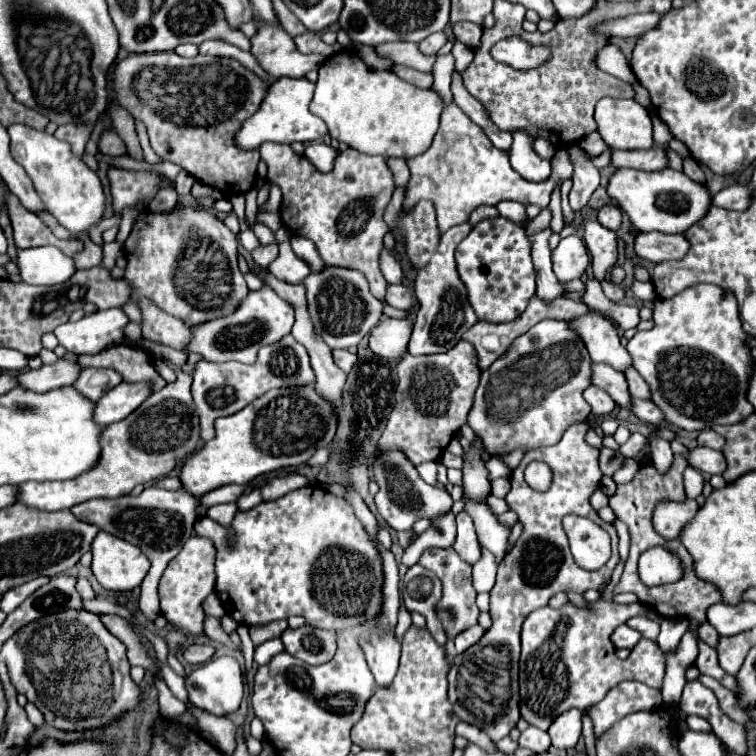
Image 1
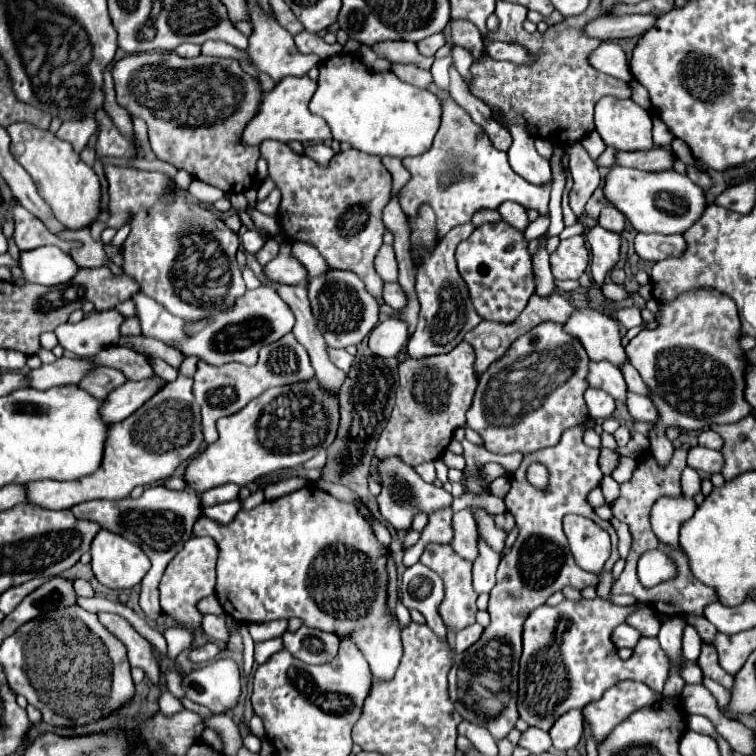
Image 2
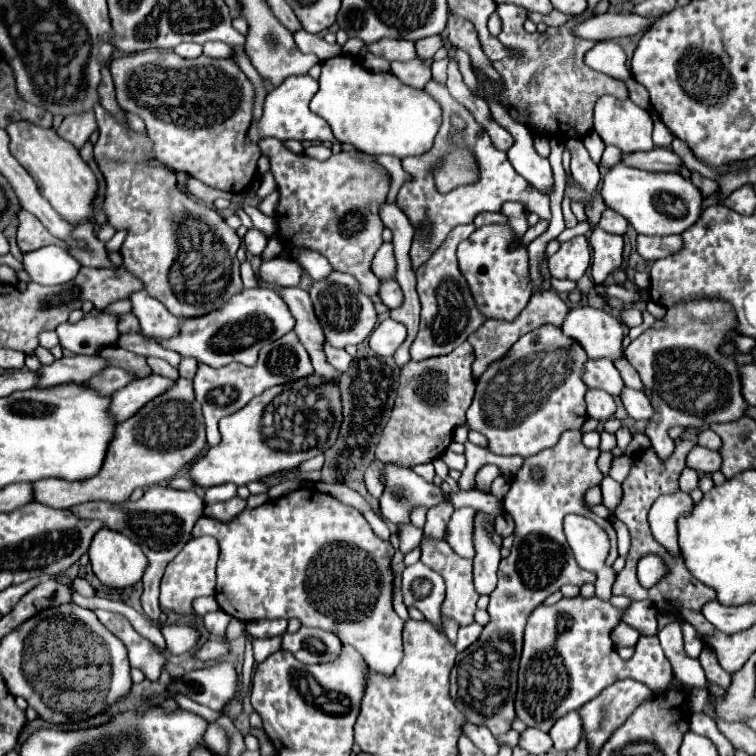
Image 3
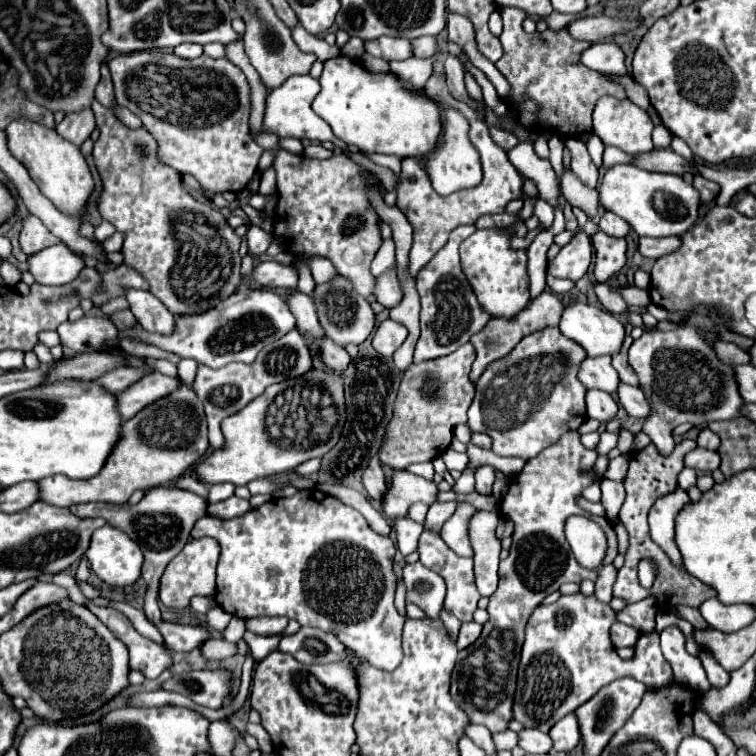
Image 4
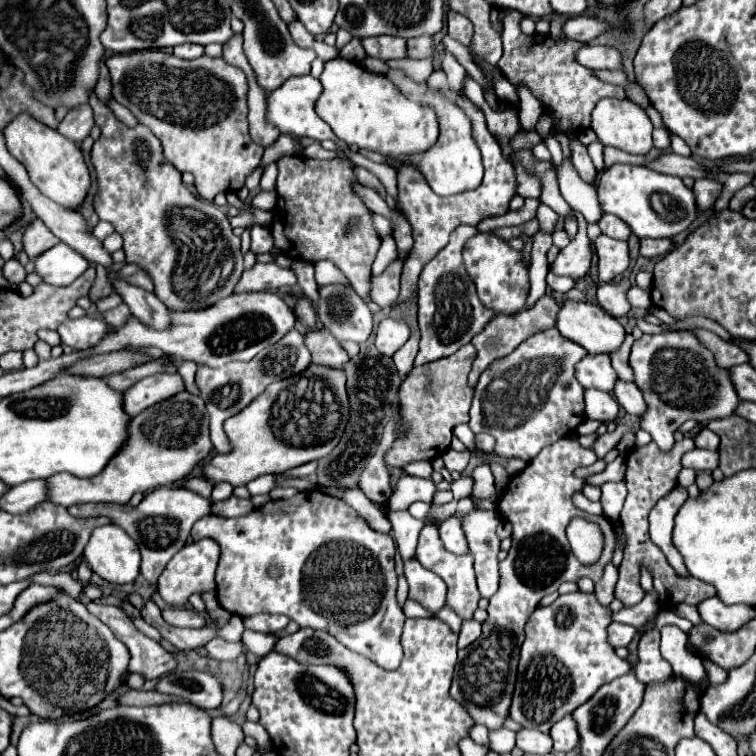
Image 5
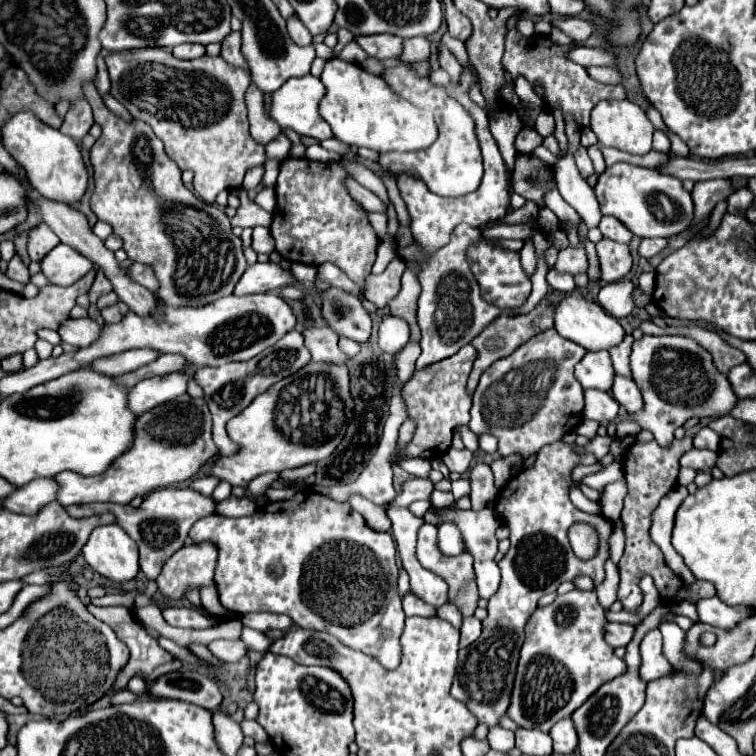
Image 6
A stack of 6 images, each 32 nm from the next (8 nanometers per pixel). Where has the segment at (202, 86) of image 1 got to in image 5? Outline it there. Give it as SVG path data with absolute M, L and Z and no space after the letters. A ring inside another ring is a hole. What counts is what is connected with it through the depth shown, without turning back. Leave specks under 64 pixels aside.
M140 50L128 54L112 54L106 58L112 78L112 96L126 106L142 124L160 138L164 156L180 170L194 174L198 194L212 202L218 192L236 192L244 186L246 176L260 166L264 148L248 134L248 106L244 92L244 72L230 66L222 58L200 56L196 60L180 60L166 50Z

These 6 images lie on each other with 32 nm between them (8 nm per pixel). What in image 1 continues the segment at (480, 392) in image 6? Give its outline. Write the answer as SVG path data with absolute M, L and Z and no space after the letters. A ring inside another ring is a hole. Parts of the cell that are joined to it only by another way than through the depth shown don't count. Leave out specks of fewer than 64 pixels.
M544 320L532 326L528 334L516 338L508 352L480 374L480 386L468 412L468 426L480 436L490 454L556 444L568 426L588 420L590 410L582 392L590 386L590 364L584 342L568 330L566 322ZM494 448L504 452L494 452Z

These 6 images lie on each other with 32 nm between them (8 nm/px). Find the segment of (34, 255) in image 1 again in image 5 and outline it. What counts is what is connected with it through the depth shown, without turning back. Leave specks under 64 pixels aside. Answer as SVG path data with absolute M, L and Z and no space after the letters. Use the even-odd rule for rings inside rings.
M62 242L40 254L40 258L36 258L34 264L36 272L44 278L44 282L54 286L68 286L78 276L82 276L84 270L90 268L90 262L84 256L80 256Z

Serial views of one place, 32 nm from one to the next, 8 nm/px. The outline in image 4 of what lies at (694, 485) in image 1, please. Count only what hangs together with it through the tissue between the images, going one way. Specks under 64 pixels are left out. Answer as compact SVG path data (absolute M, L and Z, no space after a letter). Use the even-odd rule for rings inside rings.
M684 468L684 470L680 472L680 476L678 476L678 484L680 484L680 488L688 490L690 486L696 484L696 472L690 470L690 468Z

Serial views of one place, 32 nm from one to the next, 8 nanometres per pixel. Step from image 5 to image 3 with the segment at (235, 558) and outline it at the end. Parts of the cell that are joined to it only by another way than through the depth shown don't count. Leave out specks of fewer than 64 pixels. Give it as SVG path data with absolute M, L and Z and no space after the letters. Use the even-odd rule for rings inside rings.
M300 488L288 496L282 496L282 498L276 498L276 500L270 500L254 510L244 510L244 514L236 516L234 520L230 522L220 522L220 520L214 520L214 518L208 518L208 516L202 516L194 530L192 530L192 536L214 536L220 544L220 560L218 560L218 584L216 584L216 600L220 604L220 608L242 620L242 622L248 622L248 620L260 620L260 618L298 618L302 622L302 626L314 626L314 628L322 628L326 632L332 632L338 634L338 638L342 640L342 644L350 644L352 648L356 648L362 658L366 660L366 664L380 672L380 674L394 674L396 666L400 664L402 660L402 626L404 626L404 620L398 618L398 614L394 612L392 608L392 594L394 594L394 578L392 578L392 568L390 568L390 562L392 562L392 556L394 556L394 548L388 540L382 540L378 538L370 524L366 522L366 518L352 506L346 506L342 504L340 500L336 500L334 496L330 494L322 494L318 492L316 488Z

